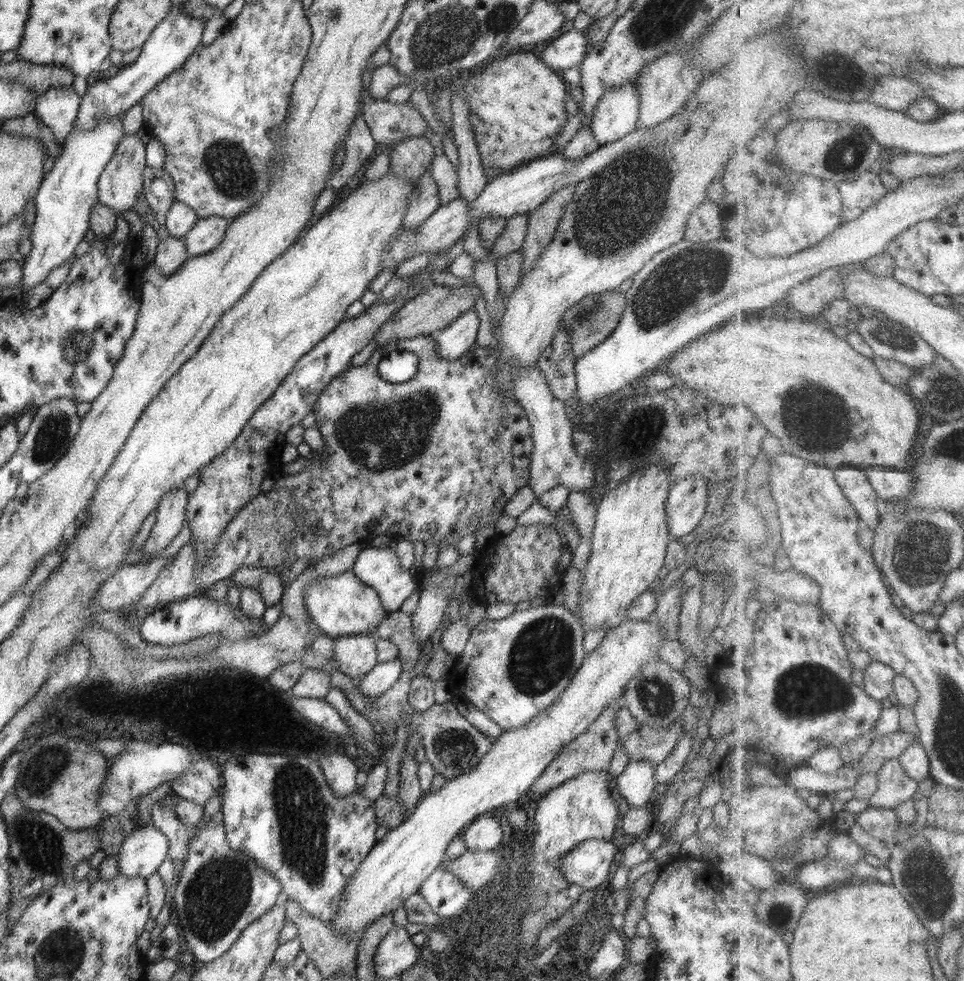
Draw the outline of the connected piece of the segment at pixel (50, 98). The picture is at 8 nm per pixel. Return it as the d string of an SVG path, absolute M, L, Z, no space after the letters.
M72 85L68 88L51 88L35 100L34 113L52 130L58 147L73 132L80 101Z

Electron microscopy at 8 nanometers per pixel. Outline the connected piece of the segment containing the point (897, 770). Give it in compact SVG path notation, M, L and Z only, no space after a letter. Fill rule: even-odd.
M901 757L890 759L877 775L880 788L869 800L872 807L897 809L912 800L920 790L921 782L908 774Z

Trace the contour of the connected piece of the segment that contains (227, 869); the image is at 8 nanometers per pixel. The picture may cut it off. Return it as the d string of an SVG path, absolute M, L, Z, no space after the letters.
M210 819L198 835L195 835L195 827L191 834L185 856L184 865L180 866L180 879L174 888L174 904L176 914L180 920L180 928L184 932L184 940L188 942L188 948L200 962L210 963L220 958L234 945L240 934L252 921L260 919L264 913L272 911L272 908L280 904L283 897L282 886L276 877L258 867L256 863L245 854L236 852L228 846L225 837L223 821L216 822Z

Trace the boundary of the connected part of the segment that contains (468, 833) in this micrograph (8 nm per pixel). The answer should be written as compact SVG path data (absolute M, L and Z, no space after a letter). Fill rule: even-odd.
M498 816L477 817L462 832L468 851L486 852L489 850L500 850L502 848L502 826Z

